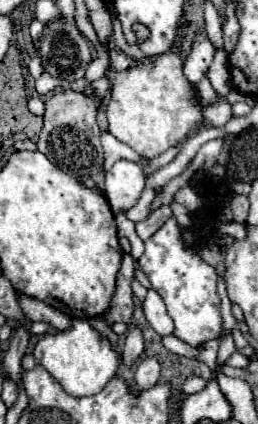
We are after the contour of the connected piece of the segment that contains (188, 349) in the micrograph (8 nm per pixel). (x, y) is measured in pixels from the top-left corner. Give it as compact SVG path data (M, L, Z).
M174 335L163 337L162 344L171 353L190 359L196 359L199 353L199 349L197 349L196 347L191 347L191 345L181 341Z

